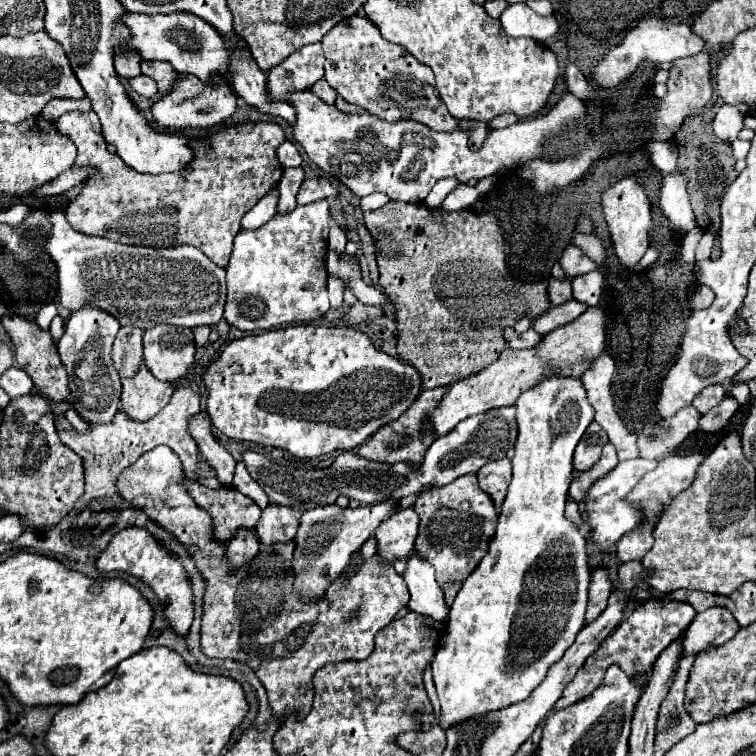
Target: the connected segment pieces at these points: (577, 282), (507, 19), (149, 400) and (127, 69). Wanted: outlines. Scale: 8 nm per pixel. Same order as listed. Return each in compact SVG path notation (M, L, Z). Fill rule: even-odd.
M594 269L586 275L572 279L572 297L588 307L596 307L604 289L604 273Z
M526 3L508 5L500 15L500 25L508 37L530 37L538 43L546 43L558 31L554 15L540 17Z
M142 363L136 371L136 377L122 381L122 409L134 421L146 421L154 417L172 397L176 383L172 381L156 381L150 369Z
M128 53L128 55L120 55L114 59L114 67L116 67L116 73L124 79L130 79L130 77L136 77L141 74L142 59L138 53Z

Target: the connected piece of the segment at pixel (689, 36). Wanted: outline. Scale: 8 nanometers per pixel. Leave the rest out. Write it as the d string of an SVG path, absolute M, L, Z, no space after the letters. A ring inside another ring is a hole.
M646 17L632 31L628 31L621 45L612 47L604 57L596 59L592 67L592 77L594 77L594 83L598 83L604 89L610 89L626 81L638 69L640 61L645 59L656 61L656 63L676 61L676 59L684 59L690 55L698 55L700 51L704 51L704 47L706 47L706 41L702 37L696 37L696 33L692 33L692 27L684 23L670 23L668 19Z

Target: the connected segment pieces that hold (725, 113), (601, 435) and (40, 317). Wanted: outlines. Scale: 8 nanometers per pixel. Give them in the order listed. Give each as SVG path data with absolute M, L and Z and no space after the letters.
M722 105L714 117L714 133L722 141L732 143L744 127L744 115L734 105Z
M598 423L588 425L584 437L580 439L580 443L574 451L574 469L576 471L590 469L600 459L606 443L608 443L608 435L604 433L604 429L600 429Z
M54 303L41 307L36 315L36 322L40 328L49 330L53 318L57 315L57 308Z

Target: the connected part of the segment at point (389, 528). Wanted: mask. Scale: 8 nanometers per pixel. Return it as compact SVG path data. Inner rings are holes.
M414 507L400 509L388 517L374 533L378 539L378 555L382 557L384 567L393 566L395 560L406 560L414 551L414 542L420 527Z

